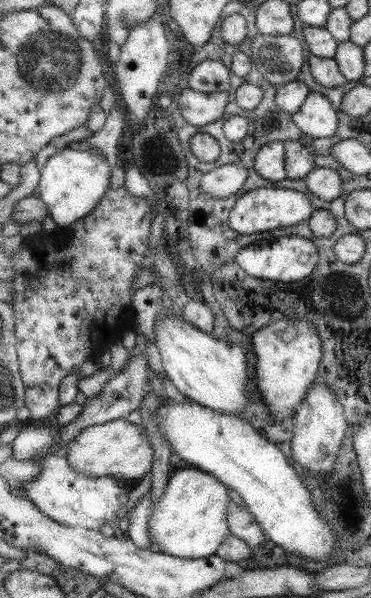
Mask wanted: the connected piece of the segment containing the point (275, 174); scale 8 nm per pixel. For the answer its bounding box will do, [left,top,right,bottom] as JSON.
[252,141,286,183]

